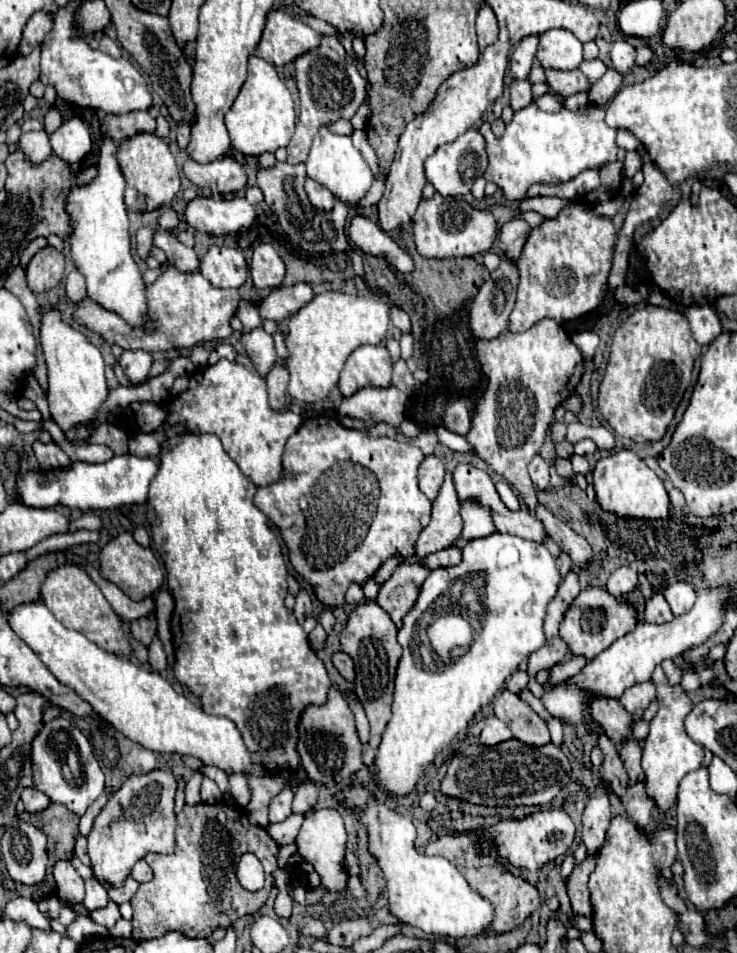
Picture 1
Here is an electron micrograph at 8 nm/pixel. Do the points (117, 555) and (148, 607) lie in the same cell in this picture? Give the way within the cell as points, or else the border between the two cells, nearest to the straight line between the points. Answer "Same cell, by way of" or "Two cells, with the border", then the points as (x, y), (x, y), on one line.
Two cells, with the border (98, 569), (100, 575), (106, 581), (114, 583), (132, 601), (142, 601), (142, 599), (154, 596)

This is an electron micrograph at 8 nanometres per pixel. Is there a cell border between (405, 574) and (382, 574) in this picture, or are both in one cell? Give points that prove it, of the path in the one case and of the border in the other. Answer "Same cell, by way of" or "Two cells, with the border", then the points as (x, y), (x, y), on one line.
Two cells, with the border (381, 586), (388, 579), (390, 579), (392, 573), (394, 573), (394, 571), (396, 570), (396, 567), (403, 563)

